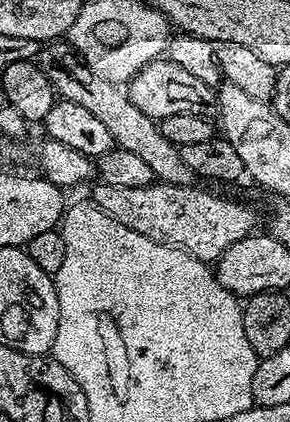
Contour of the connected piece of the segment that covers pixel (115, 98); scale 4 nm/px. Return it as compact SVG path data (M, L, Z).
M56 40L40 45L37 64L62 101L81 104L81 108L88 110L92 116L97 116L97 120L101 120L102 126L109 131L109 136L113 136L116 147L125 152L133 152L142 162L149 164L158 181L174 186L196 185L195 174L189 172L185 160L181 160L179 147L165 140L165 136L159 131L159 122L145 116L145 112L141 112L116 83L97 76L84 66L79 55L66 41Z

